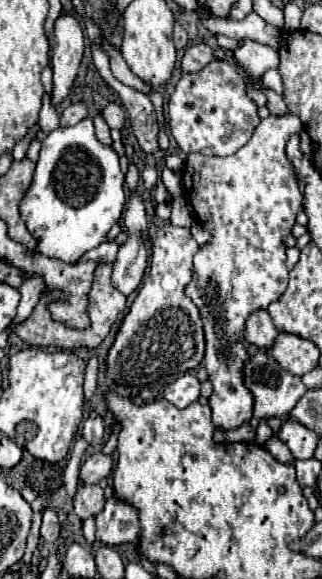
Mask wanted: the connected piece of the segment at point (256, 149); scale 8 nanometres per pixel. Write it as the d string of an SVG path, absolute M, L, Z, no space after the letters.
M271 115L257 125L253 137L237 153L229 157L205 157L201 153L189 153L185 159L185 195L193 205L199 223L211 235L211 241L201 245L193 257L193 277L185 287L185 295L197 305L205 329L207 345L203 365L209 373L209 381L213 383L213 395L209 399L209 405L213 409L215 427L235 429L241 423L249 421L253 415L253 395L243 383L243 367L249 359L249 353L243 345L243 331L245 321L251 313L267 309L287 289L289 269L285 267L285 237L291 233L291 227L295 225L295 215L303 209L303 193L295 179L293 167L285 155L285 143L291 137L291 133L297 131L301 131L299 117Z

